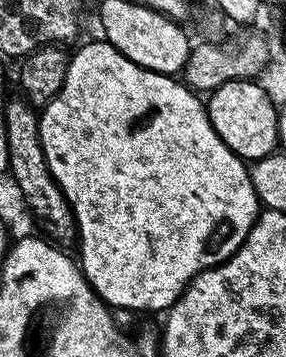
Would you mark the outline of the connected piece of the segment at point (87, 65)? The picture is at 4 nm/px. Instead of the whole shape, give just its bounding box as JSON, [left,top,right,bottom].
[40,40,259,312]

